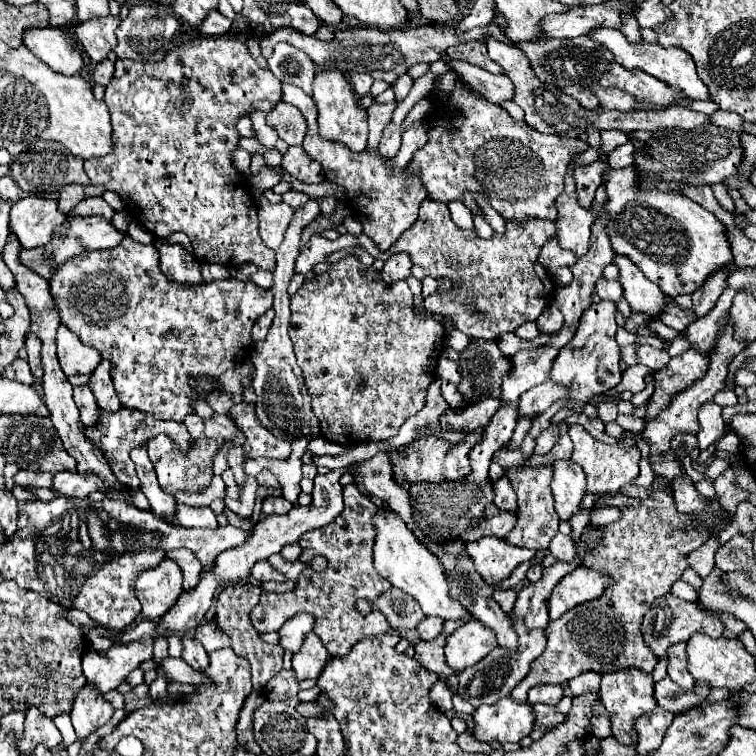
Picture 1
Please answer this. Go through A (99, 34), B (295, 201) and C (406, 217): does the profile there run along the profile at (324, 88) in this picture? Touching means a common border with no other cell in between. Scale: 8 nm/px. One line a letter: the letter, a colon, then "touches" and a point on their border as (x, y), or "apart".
A: apart
B: apart
C: touches (325, 138)

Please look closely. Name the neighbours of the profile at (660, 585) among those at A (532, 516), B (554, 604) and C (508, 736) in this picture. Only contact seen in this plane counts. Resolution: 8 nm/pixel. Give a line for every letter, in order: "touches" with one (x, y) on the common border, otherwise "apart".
A: apart
B: touches (587, 600)
C: touches (517, 701)

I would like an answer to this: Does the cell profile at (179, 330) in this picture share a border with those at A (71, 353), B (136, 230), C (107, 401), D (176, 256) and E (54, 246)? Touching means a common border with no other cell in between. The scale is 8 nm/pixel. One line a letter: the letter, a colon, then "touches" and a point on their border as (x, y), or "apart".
A: touches (82, 340)
B: touches (137, 240)
C: touches (111, 380)
D: touches (164, 274)
E: touches (82, 253)

